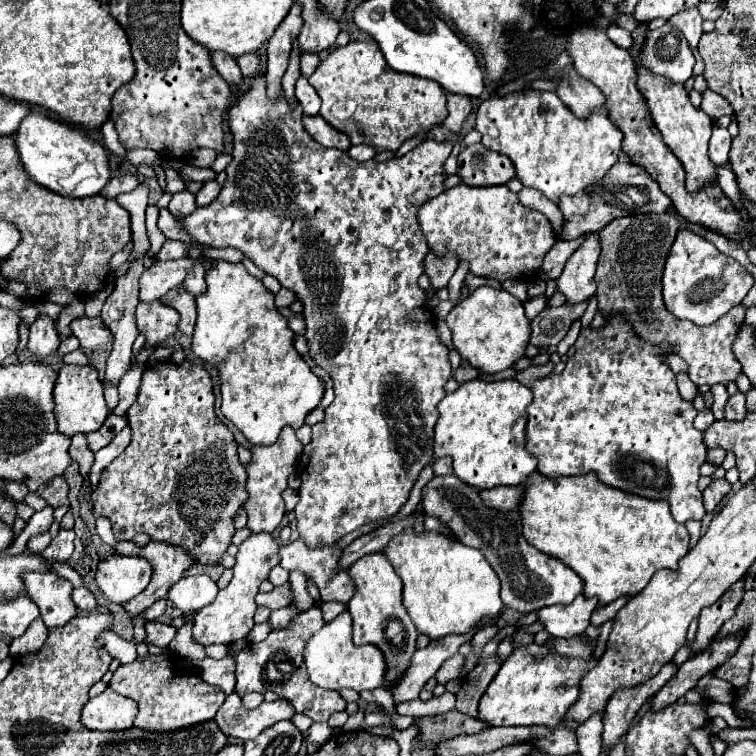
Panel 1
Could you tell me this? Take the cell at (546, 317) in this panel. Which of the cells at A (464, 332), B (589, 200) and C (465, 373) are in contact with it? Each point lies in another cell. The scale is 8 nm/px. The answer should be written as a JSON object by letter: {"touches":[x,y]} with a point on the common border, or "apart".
{"A":{"touches":[529,332]},"B":"apart","C":"apart"}

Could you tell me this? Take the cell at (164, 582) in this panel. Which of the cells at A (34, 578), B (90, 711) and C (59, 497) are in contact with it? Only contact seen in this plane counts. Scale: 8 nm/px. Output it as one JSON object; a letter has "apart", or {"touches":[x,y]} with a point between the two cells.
{"A":"apart","B":"apart","C":"apart"}

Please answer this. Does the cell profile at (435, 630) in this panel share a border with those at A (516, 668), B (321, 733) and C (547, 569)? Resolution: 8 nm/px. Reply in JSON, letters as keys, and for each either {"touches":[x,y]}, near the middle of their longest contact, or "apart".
{"A":"apart","B":"apart","C":{"touches":[487,563]}}

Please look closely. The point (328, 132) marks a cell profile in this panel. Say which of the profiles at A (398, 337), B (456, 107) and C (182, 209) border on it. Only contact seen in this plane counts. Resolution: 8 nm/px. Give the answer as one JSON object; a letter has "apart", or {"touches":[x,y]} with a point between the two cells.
{"A":{"touches":[317,141]},"B":"apart","C":"apart"}

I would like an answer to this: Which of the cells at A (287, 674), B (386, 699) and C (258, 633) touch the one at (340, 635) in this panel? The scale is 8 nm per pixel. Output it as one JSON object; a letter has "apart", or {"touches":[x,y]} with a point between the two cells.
{"A":{"touches":[305,666]},"B":{"touches":[370,690]},"C":"apart"}

